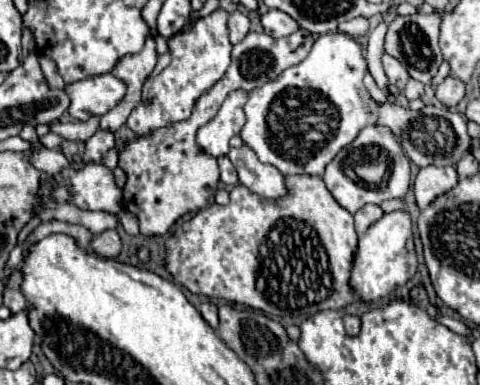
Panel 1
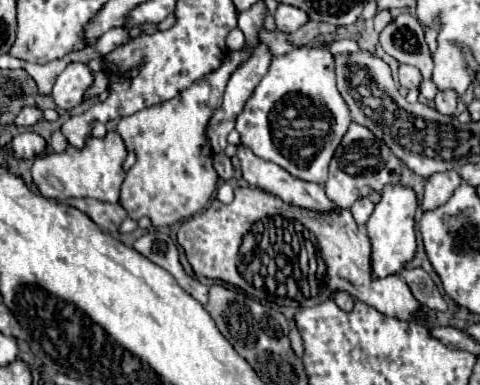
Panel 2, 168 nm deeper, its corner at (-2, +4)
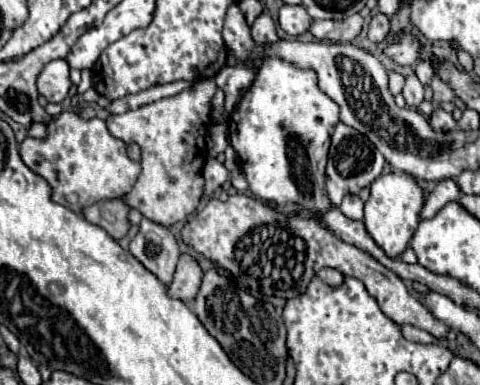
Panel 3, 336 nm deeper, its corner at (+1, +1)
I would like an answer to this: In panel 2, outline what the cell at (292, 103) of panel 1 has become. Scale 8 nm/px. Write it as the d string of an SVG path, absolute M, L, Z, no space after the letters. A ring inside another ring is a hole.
M294 48L276 56L236 120L240 144L304 182L326 184L328 164L350 126L350 110L336 88L334 56L324 48Z

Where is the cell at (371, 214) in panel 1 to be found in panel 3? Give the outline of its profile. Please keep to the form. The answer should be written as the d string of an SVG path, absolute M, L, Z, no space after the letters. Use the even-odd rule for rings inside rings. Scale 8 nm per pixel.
M347 195L347 199L343 199L343 203L339 205L339 209L349 219L357 219L357 221L363 219L363 201L359 199L359 195Z

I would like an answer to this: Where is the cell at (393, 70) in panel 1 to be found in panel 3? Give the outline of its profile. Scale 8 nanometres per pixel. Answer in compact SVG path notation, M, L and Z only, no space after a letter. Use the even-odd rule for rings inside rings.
M407 75L405 77L405 87L403 87L403 97L407 101L409 107L419 107L419 103L423 101L423 85L417 79L417 75Z

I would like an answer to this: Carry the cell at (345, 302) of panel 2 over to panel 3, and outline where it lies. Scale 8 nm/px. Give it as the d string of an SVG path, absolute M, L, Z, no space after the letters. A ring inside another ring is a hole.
M323 269L323 271L319 271L317 277L329 287L341 287L343 285L343 275L335 269Z

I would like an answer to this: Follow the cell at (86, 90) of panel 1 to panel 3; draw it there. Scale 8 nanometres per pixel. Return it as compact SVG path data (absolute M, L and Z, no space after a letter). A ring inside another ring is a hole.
M63 59L51 61L43 67L43 71L37 77L37 89L49 103L63 103L71 89L71 77L69 77L69 65Z

